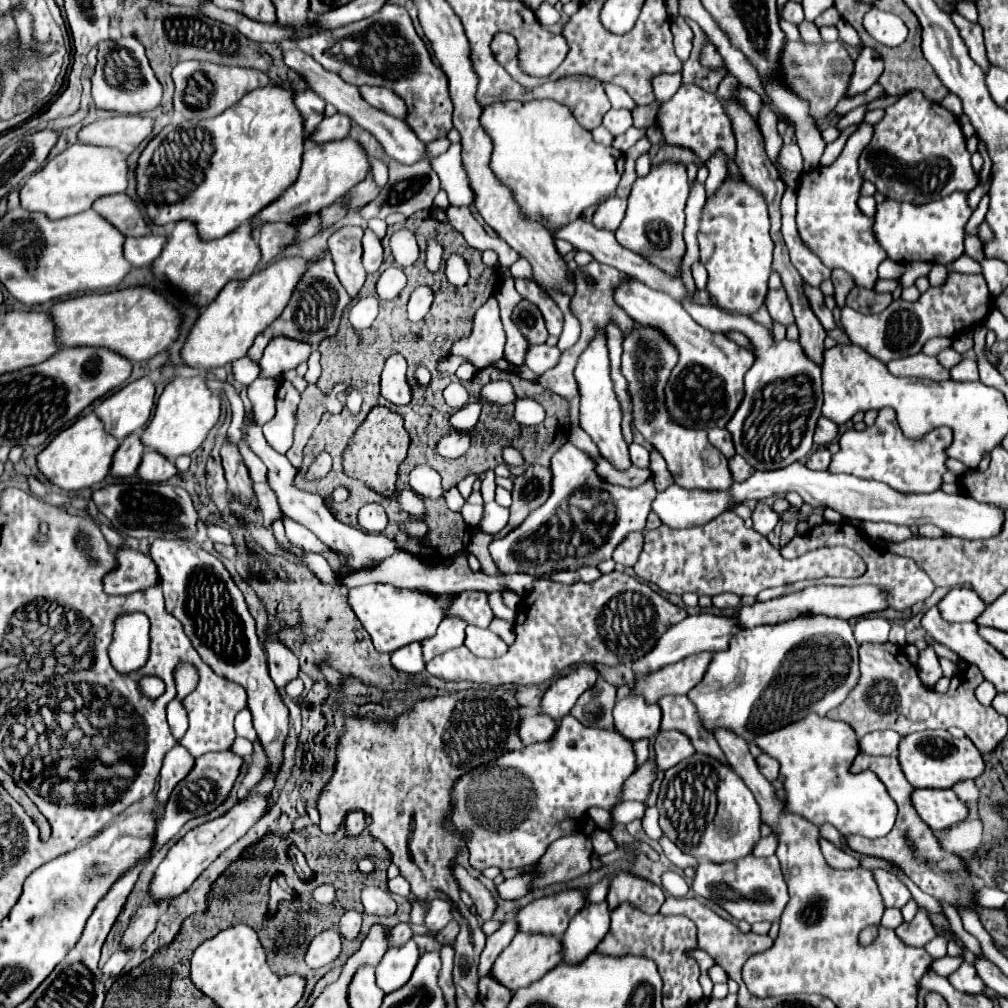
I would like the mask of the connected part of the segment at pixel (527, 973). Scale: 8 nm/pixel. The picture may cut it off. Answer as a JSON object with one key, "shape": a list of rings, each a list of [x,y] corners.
{"shape":[[[520,931],[512,939],[512,943],[498,955],[498,959],[492,967],[492,977],[498,979],[502,985],[506,985],[510,991],[516,991],[520,987],[528,987],[530,983],[538,981],[552,967],[556,967],[560,961],[562,961],[562,941],[558,937]]]}

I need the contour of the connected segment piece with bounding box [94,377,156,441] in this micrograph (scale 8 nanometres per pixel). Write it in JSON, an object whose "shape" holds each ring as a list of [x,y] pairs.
{"shape":[[[142,377],[106,397],[94,413],[104,421],[106,431],[122,441],[126,435],[146,425],[154,407],[154,395],[156,389],[152,379]]]}

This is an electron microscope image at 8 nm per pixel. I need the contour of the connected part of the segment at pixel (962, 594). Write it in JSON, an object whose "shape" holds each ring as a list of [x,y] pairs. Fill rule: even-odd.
{"shape":[[[956,587],[938,603],[940,615],[952,623],[974,621],[984,611],[984,601],[970,587]]]}

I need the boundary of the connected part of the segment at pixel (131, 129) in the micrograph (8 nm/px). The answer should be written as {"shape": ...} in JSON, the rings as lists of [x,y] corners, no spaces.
{"shape":[[[118,115],[112,119],[102,119],[86,125],[80,131],[80,141],[82,143],[92,143],[92,145],[102,145],[102,147],[116,147],[122,153],[130,155],[144,139],[152,135],[154,121],[150,117],[142,115]]]}

